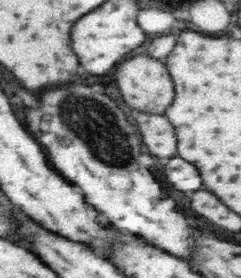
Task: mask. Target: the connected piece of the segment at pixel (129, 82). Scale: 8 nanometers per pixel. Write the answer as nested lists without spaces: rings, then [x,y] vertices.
[[[149,56],[123,62],[117,70],[117,82],[125,102],[141,112],[165,114],[175,100],[175,86],[167,66]]]

